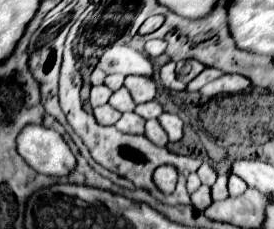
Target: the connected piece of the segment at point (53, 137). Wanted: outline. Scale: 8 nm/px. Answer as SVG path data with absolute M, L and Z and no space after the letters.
M27 125L17 137L17 153L37 173L63 177L73 173L75 157L63 137L43 125Z

